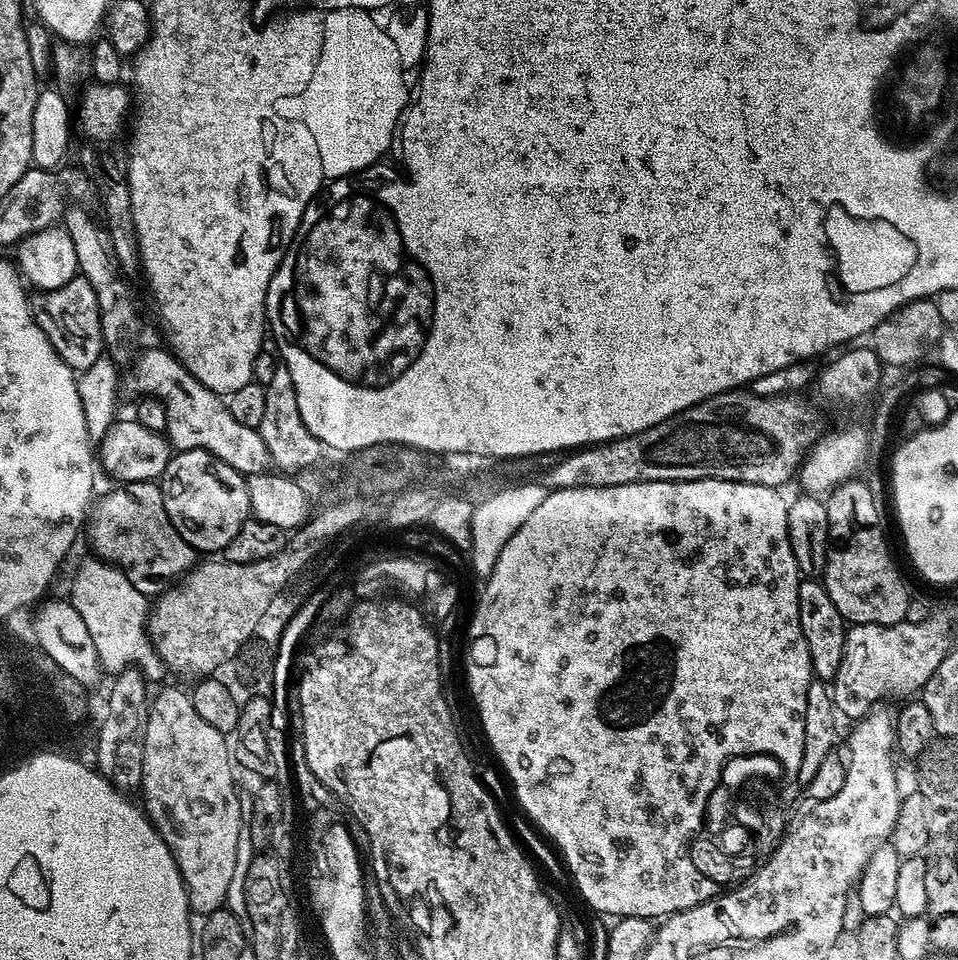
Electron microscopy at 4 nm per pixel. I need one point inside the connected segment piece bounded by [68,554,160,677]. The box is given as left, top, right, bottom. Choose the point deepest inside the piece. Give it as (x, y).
(116, 613)

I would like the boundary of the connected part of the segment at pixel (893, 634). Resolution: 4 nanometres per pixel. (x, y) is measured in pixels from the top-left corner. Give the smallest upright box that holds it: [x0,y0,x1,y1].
[831,624,942,718]

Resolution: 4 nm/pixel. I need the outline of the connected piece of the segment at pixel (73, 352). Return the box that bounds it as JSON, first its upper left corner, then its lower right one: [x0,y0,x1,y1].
[31,274,105,374]

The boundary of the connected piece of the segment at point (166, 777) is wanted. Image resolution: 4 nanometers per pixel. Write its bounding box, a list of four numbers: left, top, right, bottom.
[141,688,239,914]

